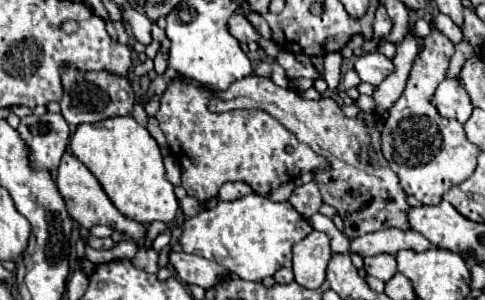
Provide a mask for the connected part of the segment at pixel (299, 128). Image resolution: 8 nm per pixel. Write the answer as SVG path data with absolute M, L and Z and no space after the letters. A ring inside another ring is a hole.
M249 75L241 81L235 81L227 91L207 89L211 93L209 109L215 113L231 111L231 109L263 109L279 119L291 133L297 135L301 143L307 143L315 153L327 157L331 161L329 171L315 171L313 179L319 181L319 189L323 201L337 209L343 219L343 233L349 239L361 237L371 231L397 227L409 229L407 225L407 201L405 193L399 185L399 177L395 177L393 169L381 155L379 133L371 133L371 129L363 129L363 119L347 119L343 117L339 105L333 99L307 101L299 93L277 87L271 79Z

